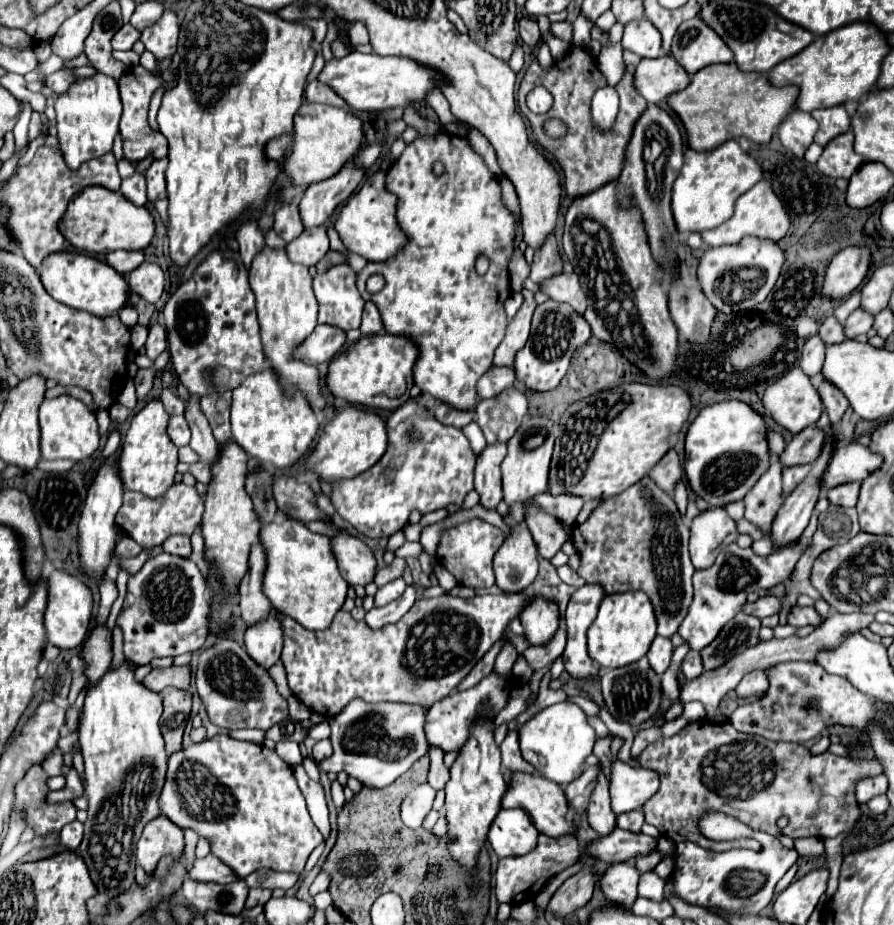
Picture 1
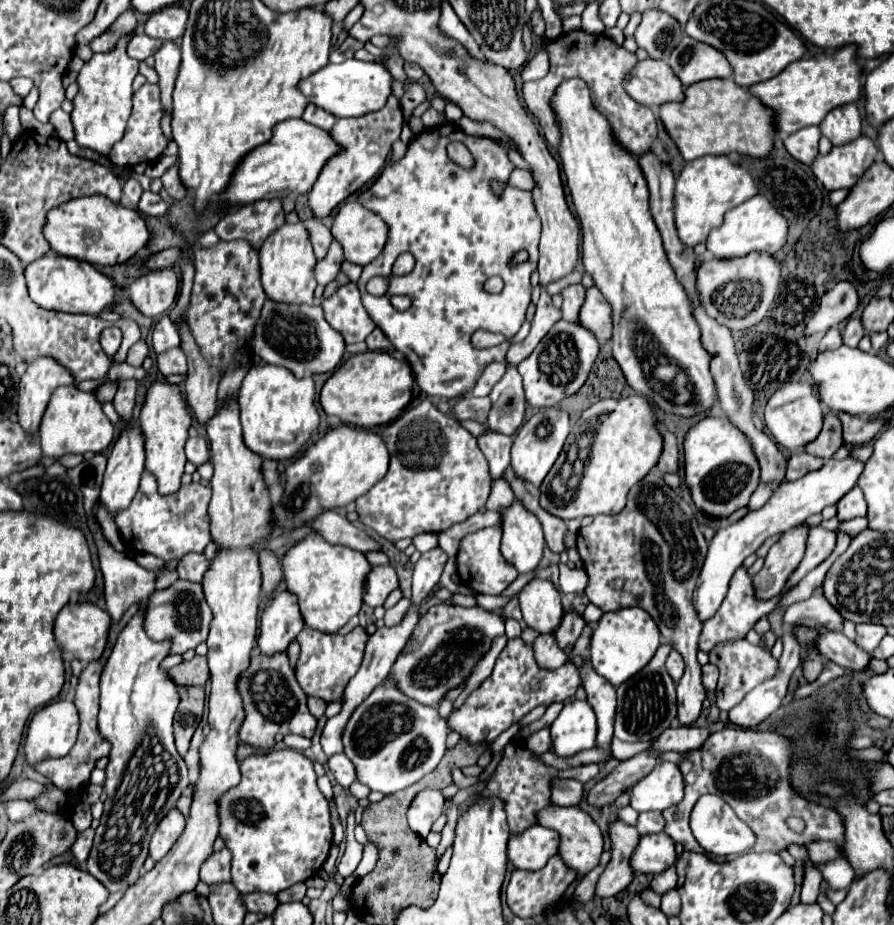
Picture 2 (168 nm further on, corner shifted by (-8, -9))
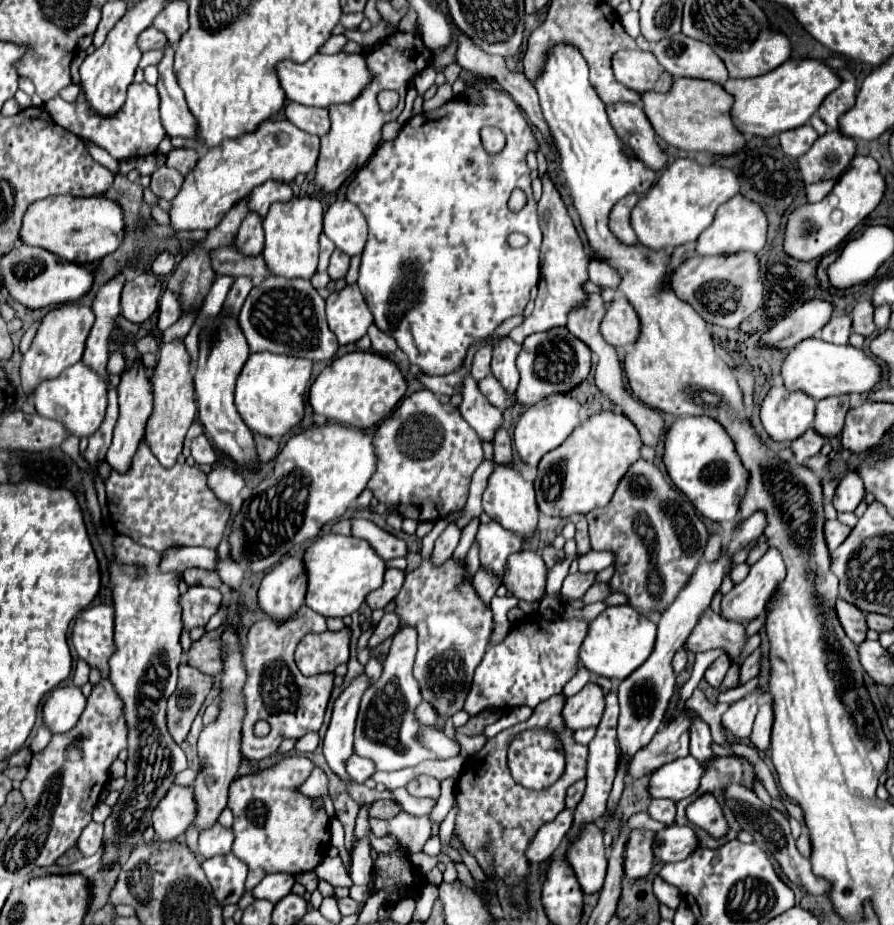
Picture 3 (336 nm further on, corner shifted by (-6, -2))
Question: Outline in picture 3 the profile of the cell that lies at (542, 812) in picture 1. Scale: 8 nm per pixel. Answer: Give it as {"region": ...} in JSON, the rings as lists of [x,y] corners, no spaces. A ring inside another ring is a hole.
{"region":[[[596,824],[584,826],[580,838],[566,844],[566,858],[572,864],[584,894],[596,894],[602,890],[608,860],[602,832]]]}

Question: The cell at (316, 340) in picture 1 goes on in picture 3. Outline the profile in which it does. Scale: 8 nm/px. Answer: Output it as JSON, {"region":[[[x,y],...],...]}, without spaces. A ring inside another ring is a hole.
{"region":[[[268,276],[258,282],[242,310],[242,332],[252,352],[276,352],[286,356],[300,356],[310,360],[330,360],[338,342],[326,324],[324,298],[314,290],[310,280],[286,280],[282,276]]]}

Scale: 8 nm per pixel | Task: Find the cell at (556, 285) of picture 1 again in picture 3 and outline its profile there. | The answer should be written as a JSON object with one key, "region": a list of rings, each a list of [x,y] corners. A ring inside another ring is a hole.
{"region":[[[622,296],[608,306],[608,312],[600,324],[604,340],[612,346],[632,346],[634,340],[638,340],[638,328],[640,328],[638,314]]]}

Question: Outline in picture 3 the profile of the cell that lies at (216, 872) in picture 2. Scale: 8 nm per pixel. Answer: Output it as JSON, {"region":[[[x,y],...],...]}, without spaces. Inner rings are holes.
{"region":[[[216,822],[212,828],[208,828],[200,834],[198,850],[204,858],[212,858],[218,854],[228,854],[232,848],[232,842],[234,842],[232,828],[224,828],[224,826],[220,826],[220,822]]]}

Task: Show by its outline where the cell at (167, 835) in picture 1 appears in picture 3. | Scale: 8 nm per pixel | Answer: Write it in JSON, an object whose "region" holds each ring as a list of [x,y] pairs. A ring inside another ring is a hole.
{"region":[[[172,786],[170,792],[154,808],[154,830],[160,840],[176,840],[196,816],[196,800],[192,786]]]}

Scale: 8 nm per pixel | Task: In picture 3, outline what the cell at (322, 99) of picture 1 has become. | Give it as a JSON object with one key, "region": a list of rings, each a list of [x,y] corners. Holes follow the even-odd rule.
{"region":[[[288,102],[284,112],[292,124],[296,124],[300,130],[308,134],[324,136],[330,130],[330,118],[326,108],[314,108],[314,106],[304,106],[298,102]]]}

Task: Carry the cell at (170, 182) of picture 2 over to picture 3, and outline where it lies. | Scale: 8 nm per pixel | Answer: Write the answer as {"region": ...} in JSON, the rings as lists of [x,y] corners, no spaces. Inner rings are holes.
{"region":[[[172,148],[168,152],[168,160],[166,160],[166,166],[170,168],[176,168],[178,172],[182,172],[184,176],[196,166],[200,154],[194,150],[194,148]]]}

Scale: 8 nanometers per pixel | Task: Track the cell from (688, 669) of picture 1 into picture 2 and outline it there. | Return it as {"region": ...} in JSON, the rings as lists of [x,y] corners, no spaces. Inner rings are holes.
{"region":[[[706,663],[702,667],[702,683],[704,683],[706,691],[714,691],[716,689],[716,681],[718,681],[718,669],[712,663]]]}

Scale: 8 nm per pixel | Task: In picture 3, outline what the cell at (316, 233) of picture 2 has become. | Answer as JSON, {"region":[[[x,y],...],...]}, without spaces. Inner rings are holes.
{"region":[[[324,234],[320,236],[320,264],[318,264],[318,272],[326,272],[328,268],[328,260],[334,252],[334,242],[330,242]]]}

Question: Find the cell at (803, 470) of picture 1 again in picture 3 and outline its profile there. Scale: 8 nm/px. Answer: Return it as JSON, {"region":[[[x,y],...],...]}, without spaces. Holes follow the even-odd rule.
{"region":[[[810,428],[810,432],[804,432],[798,440],[792,442],[792,450],[794,450],[798,462],[804,464],[808,458],[812,458],[820,452],[822,444],[824,444],[824,436],[818,436],[818,432],[814,432],[814,428]]]}

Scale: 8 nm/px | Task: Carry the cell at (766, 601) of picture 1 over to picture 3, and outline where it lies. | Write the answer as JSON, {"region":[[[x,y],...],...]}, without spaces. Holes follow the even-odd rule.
{"region":[[[838,598],[836,612],[838,612],[838,618],[840,618],[844,630],[846,630],[846,636],[854,644],[862,644],[862,640],[866,640],[866,632],[868,632],[866,616],[862,614],[862,610],[854,608],[854,604],[848,604],[846,600]]]}

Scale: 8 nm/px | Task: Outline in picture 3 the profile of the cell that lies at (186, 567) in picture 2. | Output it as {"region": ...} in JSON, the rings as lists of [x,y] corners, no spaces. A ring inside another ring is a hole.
{"region":[[[190,568],[184,572],[184,582],[188,586],[210,586],[210,588],[220,588],[222,580],[216,572],[212,570],[202,570],[202,568]]]}

